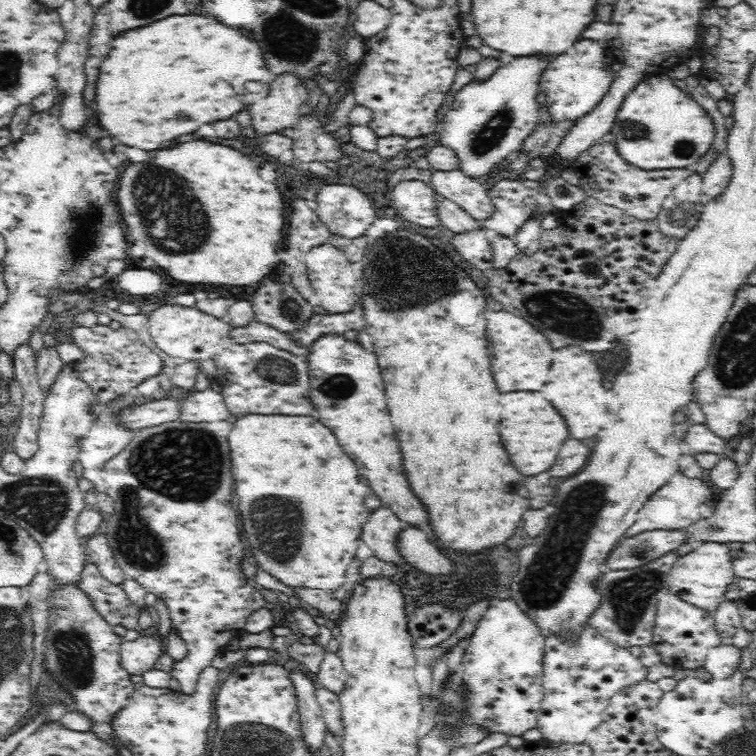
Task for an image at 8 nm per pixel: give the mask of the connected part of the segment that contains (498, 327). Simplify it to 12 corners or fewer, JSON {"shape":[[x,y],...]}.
{"shape":[[488,309],[496,390],[538,390],[552,350],[521,317]]}

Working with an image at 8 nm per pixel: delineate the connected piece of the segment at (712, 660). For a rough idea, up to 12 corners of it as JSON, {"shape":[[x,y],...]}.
{"shape":[[721,640],[699,666],[710,676],[729,675],[741,650]]}

